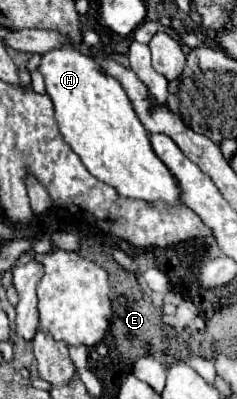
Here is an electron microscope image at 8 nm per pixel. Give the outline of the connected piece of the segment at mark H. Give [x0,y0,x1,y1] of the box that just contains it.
[38,48,182,204]

